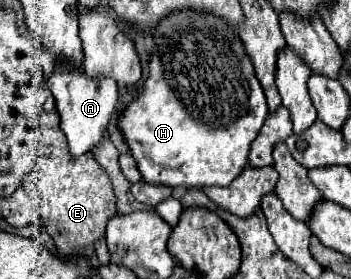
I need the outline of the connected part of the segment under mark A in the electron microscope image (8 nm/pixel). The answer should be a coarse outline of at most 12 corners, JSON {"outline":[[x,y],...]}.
{"outline":[[60,65],[48,87],[72,157],[94,153],[118,109],[112,79]]}

